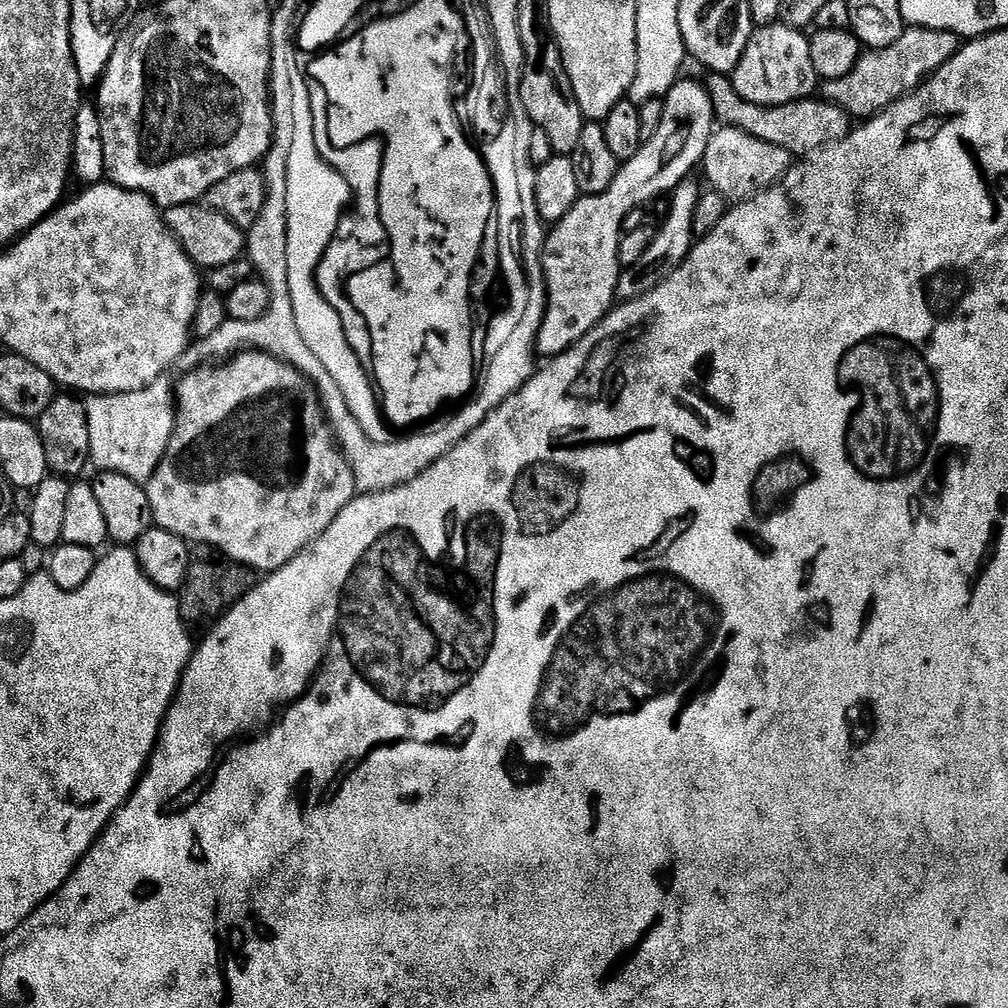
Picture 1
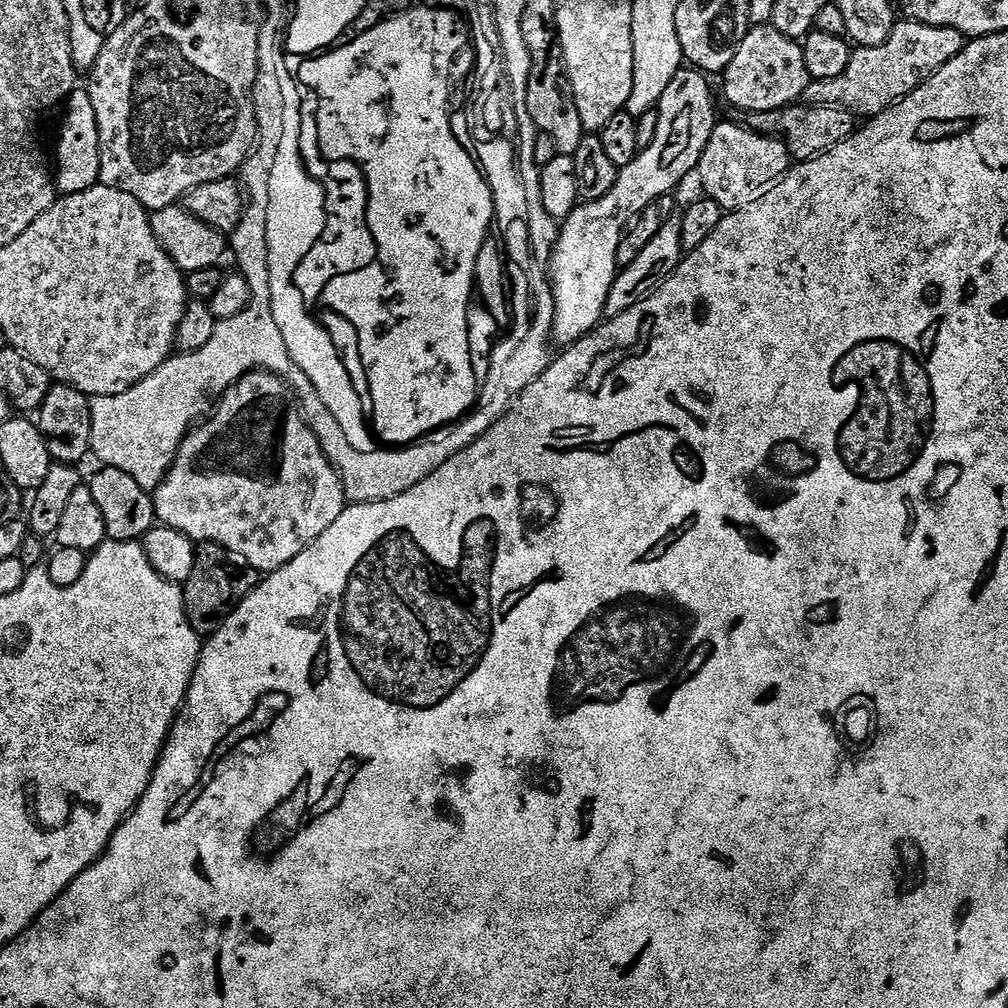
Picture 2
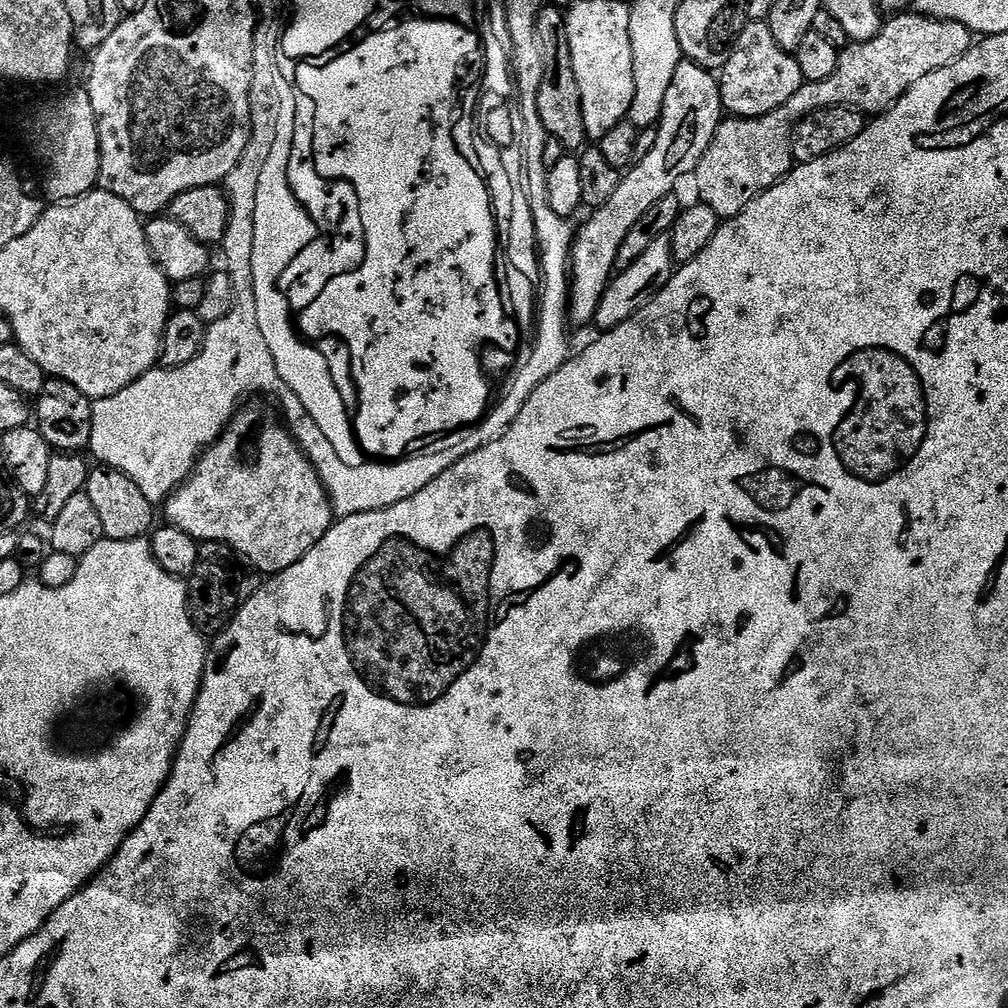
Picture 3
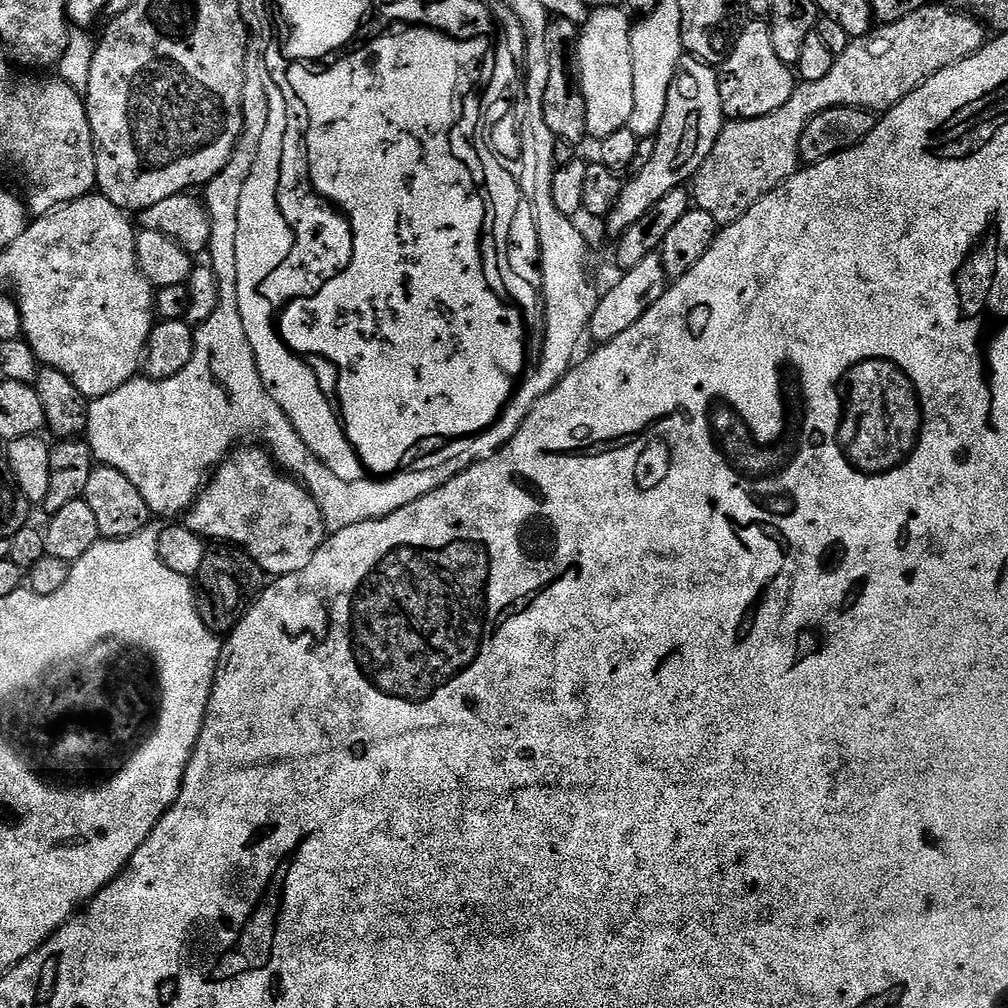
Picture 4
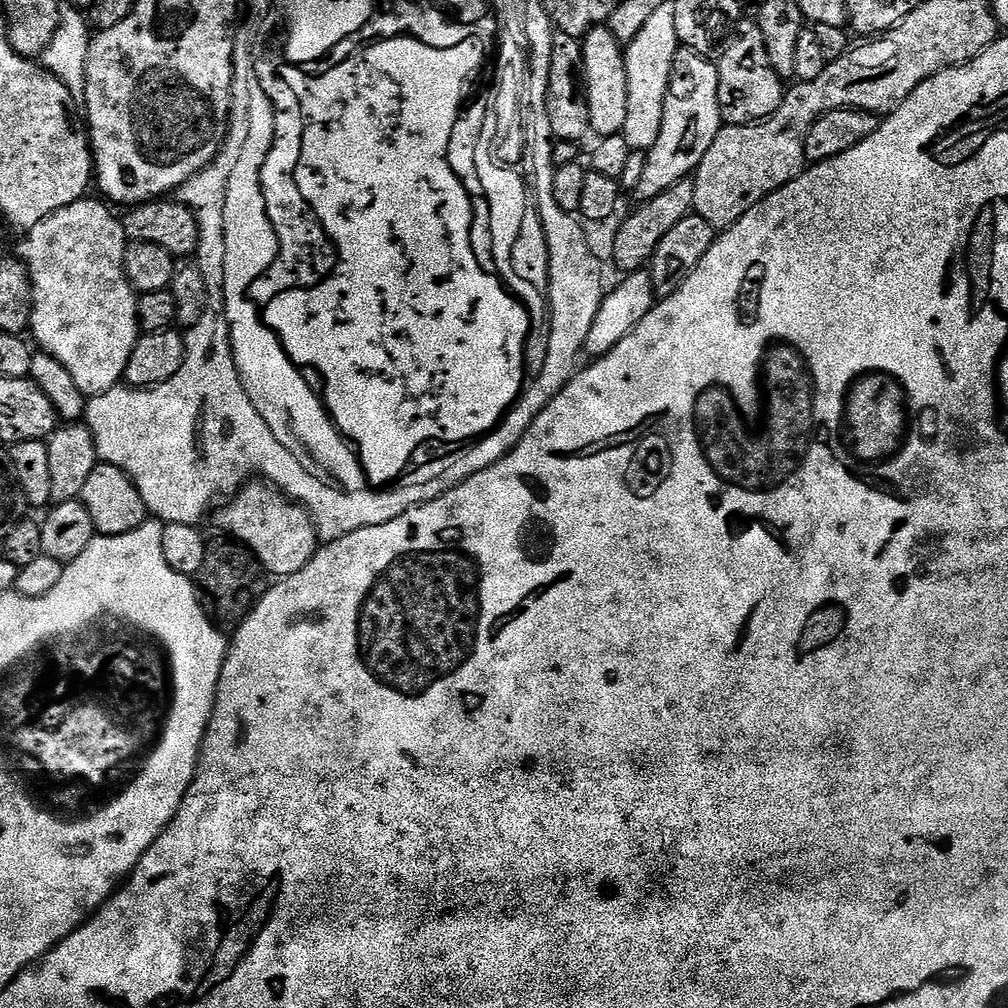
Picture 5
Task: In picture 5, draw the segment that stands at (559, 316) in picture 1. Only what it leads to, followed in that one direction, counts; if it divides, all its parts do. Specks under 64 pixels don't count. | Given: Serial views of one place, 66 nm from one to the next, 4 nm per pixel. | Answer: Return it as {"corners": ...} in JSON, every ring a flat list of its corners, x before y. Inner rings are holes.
{"corners":[[681,47,672,64,672,77,668,83,666,102,662,110,662,130,658,142,648,152,648,165,642,170,642,182,634,193,643,202,670,190,680,180,687,180,696,167,706,158,706,150,722,127,720,103,718,102,719,67,709,57,700,56,690,48]]}

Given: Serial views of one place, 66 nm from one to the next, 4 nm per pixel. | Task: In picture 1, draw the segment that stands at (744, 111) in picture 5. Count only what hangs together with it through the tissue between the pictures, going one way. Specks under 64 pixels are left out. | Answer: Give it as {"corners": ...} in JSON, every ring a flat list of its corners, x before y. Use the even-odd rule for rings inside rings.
{"corners":[[777,22,757,27,730,79,738,94,746,102,777,108,795,100,806,100,818,88,818,77,814,70,814,58,810,58,810,39,801,29]]}

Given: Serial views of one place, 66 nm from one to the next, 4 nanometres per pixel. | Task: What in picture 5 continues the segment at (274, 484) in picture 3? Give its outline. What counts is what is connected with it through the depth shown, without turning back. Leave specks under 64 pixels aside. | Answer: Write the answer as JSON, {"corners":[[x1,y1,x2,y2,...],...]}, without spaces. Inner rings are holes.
{"corners":[[249,482,227,501,216,516,221,533,245,544,262,562,265,572,276,578,298,574,318,547,316,523,303,505,290,500,267,482]]}

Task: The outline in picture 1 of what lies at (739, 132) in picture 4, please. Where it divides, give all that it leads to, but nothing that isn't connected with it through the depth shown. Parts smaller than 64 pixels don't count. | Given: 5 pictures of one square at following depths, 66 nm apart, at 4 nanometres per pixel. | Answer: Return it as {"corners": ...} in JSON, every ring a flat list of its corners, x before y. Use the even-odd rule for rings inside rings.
{"corners":[[909,27,894,46,865,51,846,78,827,81,823,85,824,92,822,88,823,99,840,105,853,118,874,117,894,102,912,95,961,47,961,37,952,32],[717,127,704,151,702,172,708,179,707,187,722,194,729,202,752,200,758,193,783,180,794,163,794,157,778,146,762,142,737,128]]}

